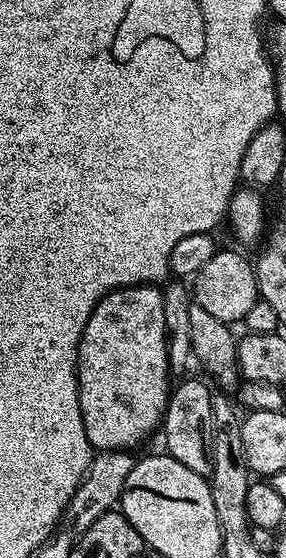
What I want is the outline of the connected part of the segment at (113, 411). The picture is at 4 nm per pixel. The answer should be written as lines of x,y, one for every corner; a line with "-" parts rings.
133,285
129,289
117,289
114,293
108,293
97,302
93,314
87,319
87,327
81,336
81,342
77,344
77,394
81,404
83,415
83,427
87,431
87,439
93,444
94,450
132,450
132,445
140,443
144,437
153,433
153,428
162,424
165,409
169,406
169,395
171,392
171,374
168,365
168,345
165,325
163,319
163,293
160,288
153,285

